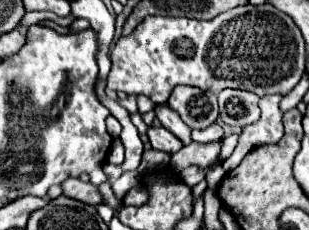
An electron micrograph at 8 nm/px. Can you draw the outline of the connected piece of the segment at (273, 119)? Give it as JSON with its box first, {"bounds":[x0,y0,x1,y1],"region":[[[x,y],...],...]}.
{"bounds":[222,94,284,173],"region":[[[270,94],[270,96],[260,98],[262,116],[260,116],[260,120],[256,124],[246,126],[244,132],[240,134],[238,148],[235,148],[231,157],[222,165],[226,173],[242,162],[242,158],[250,152],[252,146],[274,144],[274,142],[278,142],[282,138],[284,128],[282,128],[282,112],[278,108],[280,98],[282,98],[280,94]]]}

